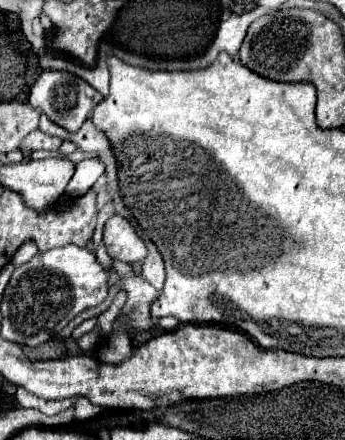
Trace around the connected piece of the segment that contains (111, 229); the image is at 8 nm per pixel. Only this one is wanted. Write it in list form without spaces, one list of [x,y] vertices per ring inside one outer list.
[[[112,215],[102,233],[102,241],[108,249],[108,255],[122,263],[138,263],[146,257],[146,245],[136,235],[134,227],[120,215]]]

